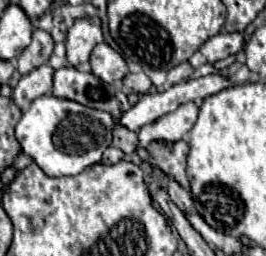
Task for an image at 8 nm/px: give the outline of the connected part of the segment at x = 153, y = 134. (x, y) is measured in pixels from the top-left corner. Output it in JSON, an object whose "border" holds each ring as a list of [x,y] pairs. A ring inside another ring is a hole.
{"border":[[[184,103],[176,111],[160,117],[158,121],[144,125],[138,131],[140,147],[148,147],[152,141],[174,145],[176,141],[184,139],[184,135],[192,129],[192,125],[198,119],[198,107],[194,103]]]}

